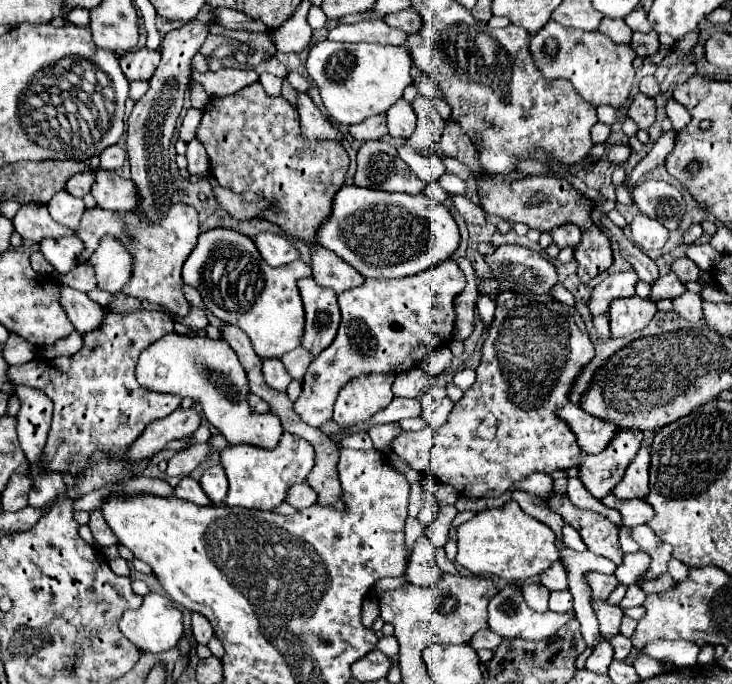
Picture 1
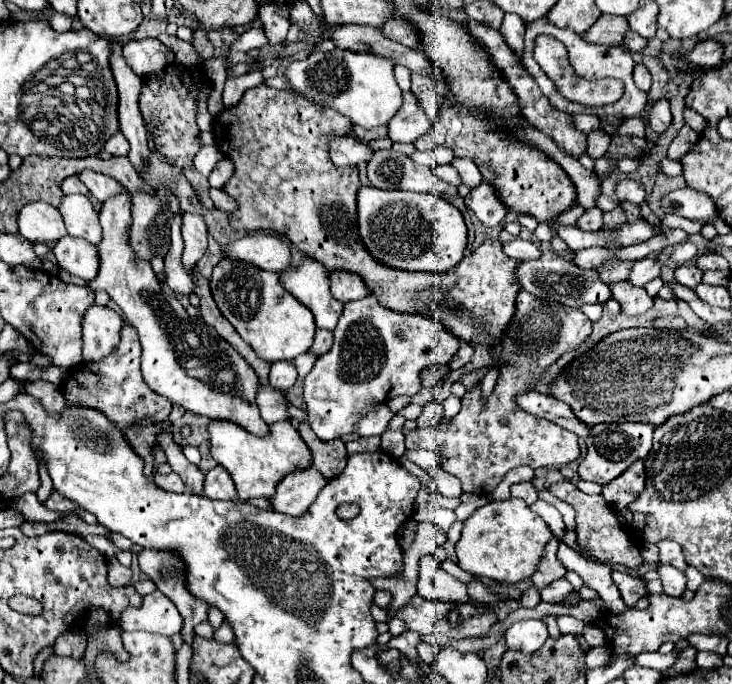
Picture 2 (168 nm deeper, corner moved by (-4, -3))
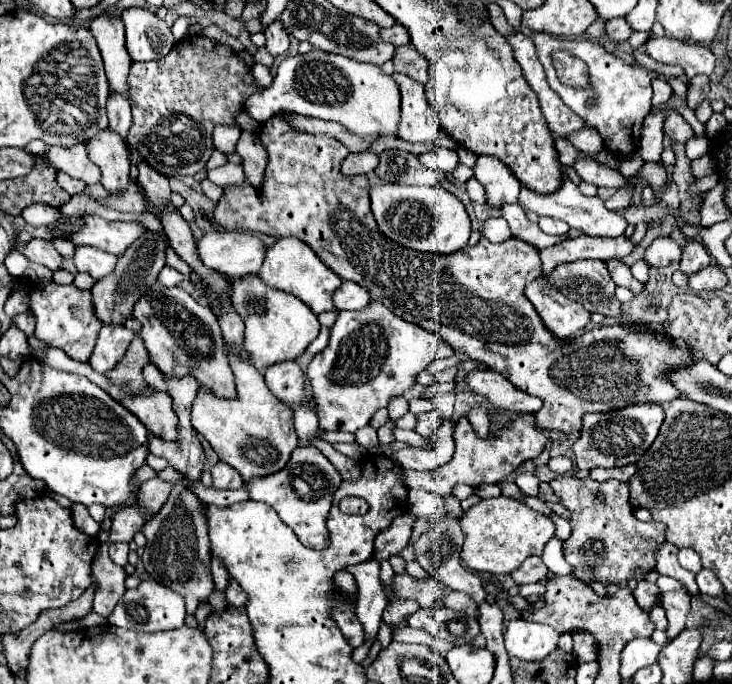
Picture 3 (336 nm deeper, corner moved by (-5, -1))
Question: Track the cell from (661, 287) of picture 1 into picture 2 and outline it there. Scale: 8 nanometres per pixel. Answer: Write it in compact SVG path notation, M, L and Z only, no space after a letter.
M684 263L684 265L674 269L674 279L680 285L686 285L686 287L694 289L702 281L702 271L694 263Z

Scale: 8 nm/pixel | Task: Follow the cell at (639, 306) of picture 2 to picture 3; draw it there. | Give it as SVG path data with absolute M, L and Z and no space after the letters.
M609 261L609 263L607 263L607 267L609 267L611 279L615 281L615 285L627 287L627 289L631 289L635 295L639 295L639 293L645 289L645 285L643 285L641 281L637 281L637 279L631 275L629 267L627 267L627 265L623 265L621 261Z

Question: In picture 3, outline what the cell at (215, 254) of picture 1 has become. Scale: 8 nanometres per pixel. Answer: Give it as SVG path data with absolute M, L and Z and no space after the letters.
M245 275L231 283L231 305L245 323L245 349L253 357L253 365L265 371L273 363L291 361L299 357L305 347L319 335L317 315L303 305L295 295L263 285L259 275Z

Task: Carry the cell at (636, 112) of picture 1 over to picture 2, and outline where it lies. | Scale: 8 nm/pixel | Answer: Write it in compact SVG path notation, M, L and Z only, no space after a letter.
M660 99L658 103L654 103L654 107L650 109L650 119L648 119L648 123L650 123L650 127L652 127L652 131L656 131L656 133L664 133L666 129L668 129L668 125L672 123L672 113L670 113L670 105L668 105L668 101L666 99Z

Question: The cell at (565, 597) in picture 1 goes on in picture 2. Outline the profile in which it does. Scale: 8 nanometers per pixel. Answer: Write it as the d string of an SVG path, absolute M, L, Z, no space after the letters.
M562 577L562 579L556 579L554 583L550 583L550 587L544 587L544 589L540 591L540 595L542 595L542 601L560 603L570 591L572 591L570 581L568 581L566 577Z

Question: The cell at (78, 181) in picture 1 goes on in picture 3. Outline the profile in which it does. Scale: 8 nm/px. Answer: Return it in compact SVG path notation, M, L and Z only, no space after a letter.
M63 171L57 173L57 183L59 183L67 193L71 193L71 195L75 195L75 193L83 193L83 189L85 189L85 183L83 183L83 181L73 179L73 177L69 177L69 175L63 173Z

